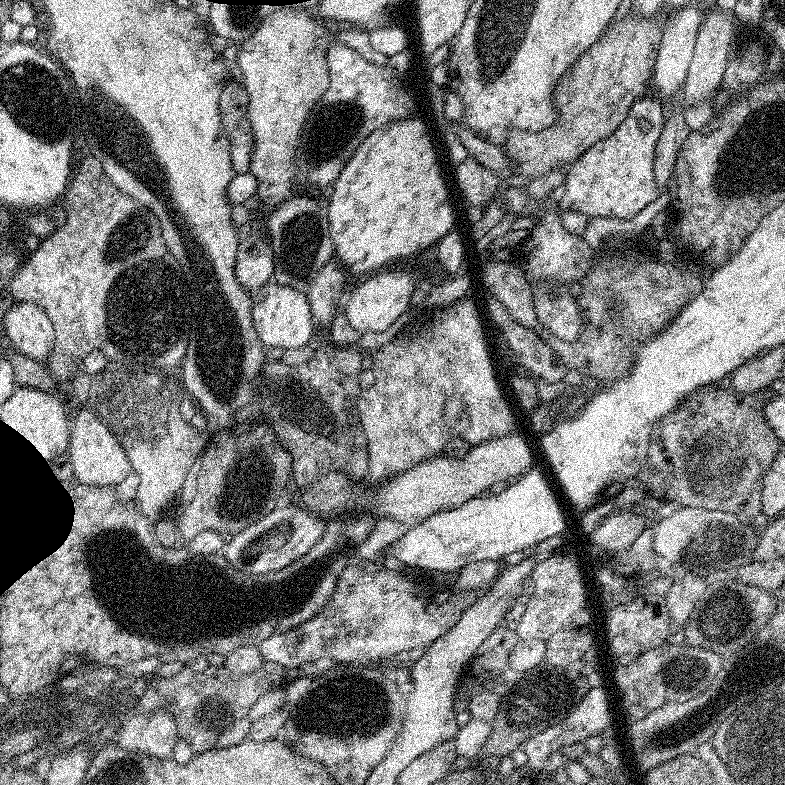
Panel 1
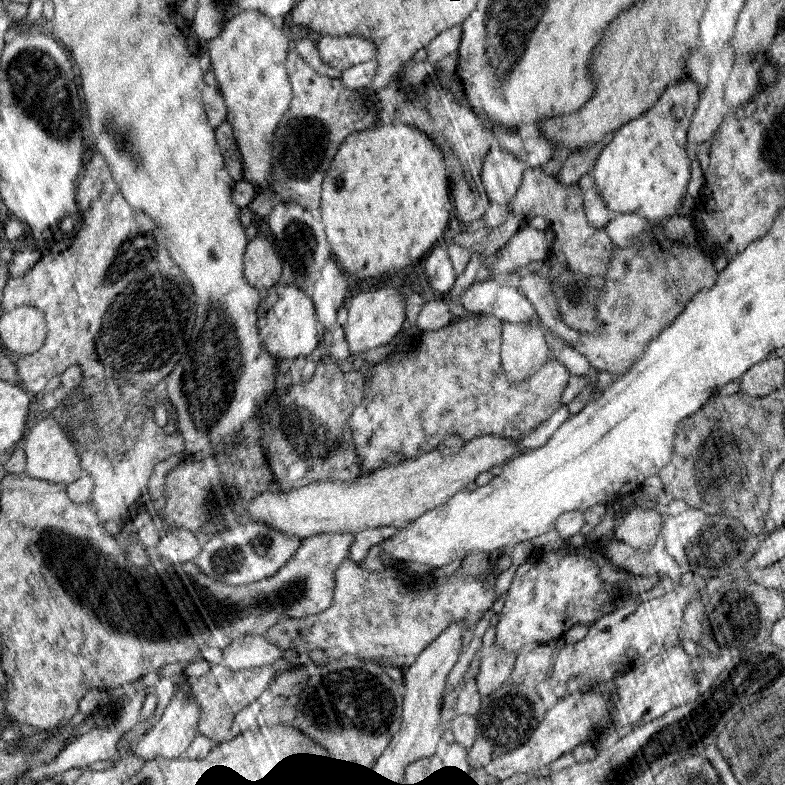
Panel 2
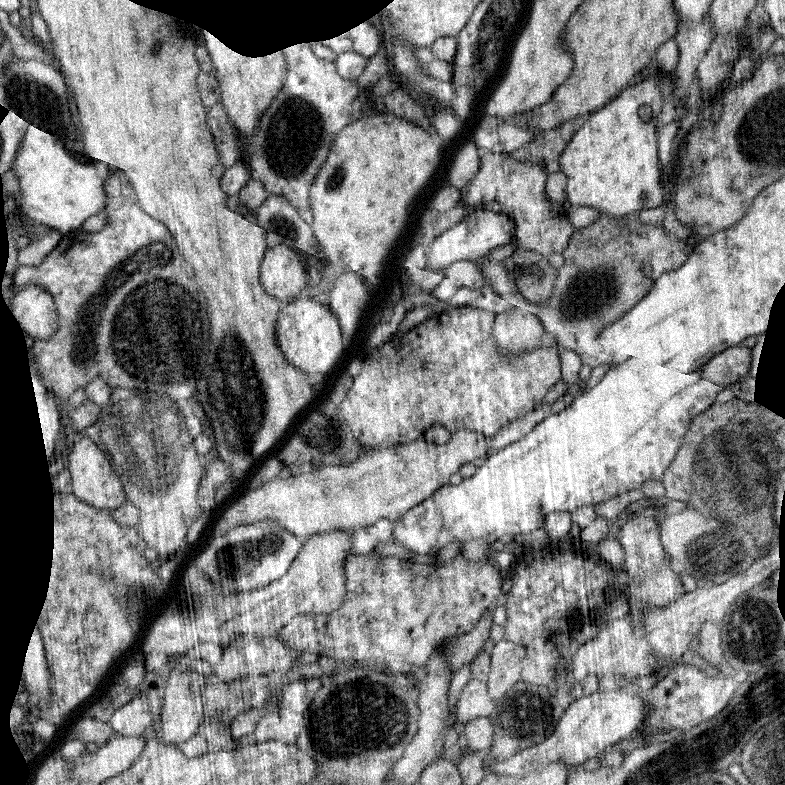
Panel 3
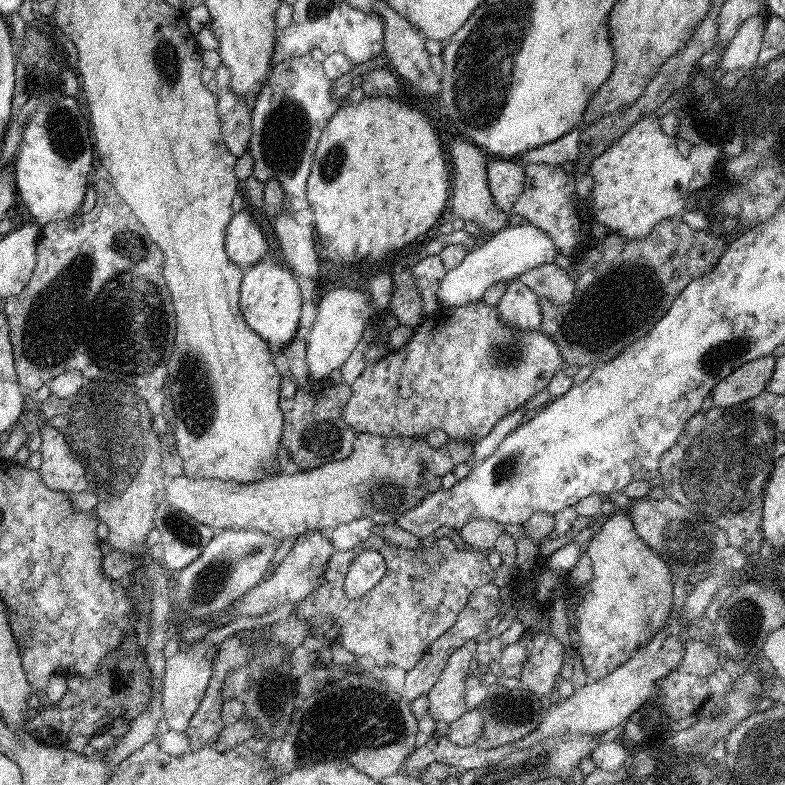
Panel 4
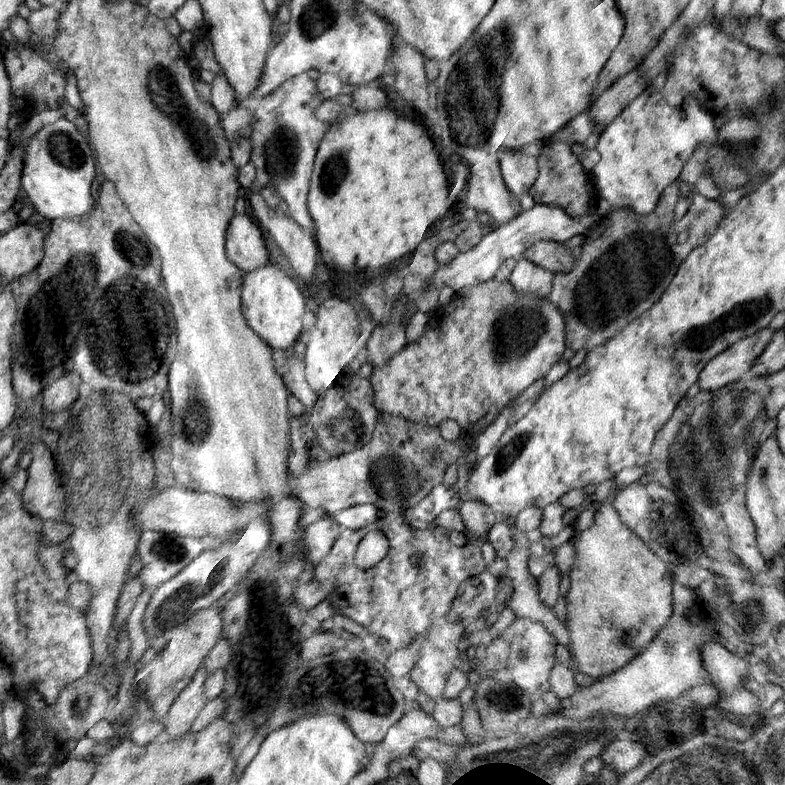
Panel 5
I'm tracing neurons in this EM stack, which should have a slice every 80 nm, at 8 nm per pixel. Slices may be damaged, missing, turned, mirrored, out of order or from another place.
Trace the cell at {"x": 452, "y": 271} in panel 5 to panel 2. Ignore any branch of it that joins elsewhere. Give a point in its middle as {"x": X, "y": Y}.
{"x": 528, "y": 244}

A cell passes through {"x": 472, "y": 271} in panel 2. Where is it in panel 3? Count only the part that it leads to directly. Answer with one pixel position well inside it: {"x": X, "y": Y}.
{"x": 437, "y": 221}

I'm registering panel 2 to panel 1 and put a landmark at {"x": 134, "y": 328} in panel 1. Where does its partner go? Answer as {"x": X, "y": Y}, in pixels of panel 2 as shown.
{"x": 129, "y": 340}

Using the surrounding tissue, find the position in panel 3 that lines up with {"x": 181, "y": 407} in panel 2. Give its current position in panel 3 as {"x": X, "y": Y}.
{"x": 215, "y": 419}

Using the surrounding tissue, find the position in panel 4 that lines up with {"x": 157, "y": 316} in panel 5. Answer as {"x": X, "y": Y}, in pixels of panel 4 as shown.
{"x": 153, "y": 316}

